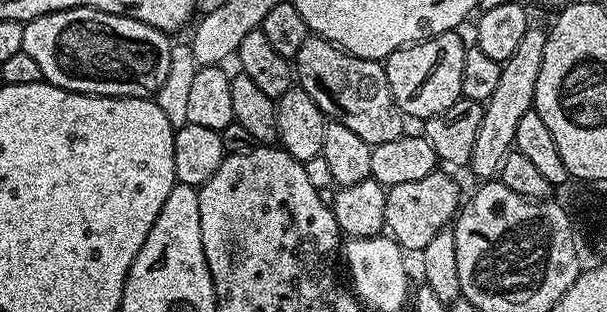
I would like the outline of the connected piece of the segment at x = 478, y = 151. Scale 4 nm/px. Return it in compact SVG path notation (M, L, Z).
M535 24L528 25L525 36L521 36L513 56L509 56L509 60L501 64L501 76L497 79L497 88L483 107L481 124L473 143L469 163L469 170L472 170L479 180L491 180L498 175L499 165L515 145L517 123L520 122L521 116L525 116L525 112L534 107L537 76L541 76L541 59L545 57L546 43L547 30Z

